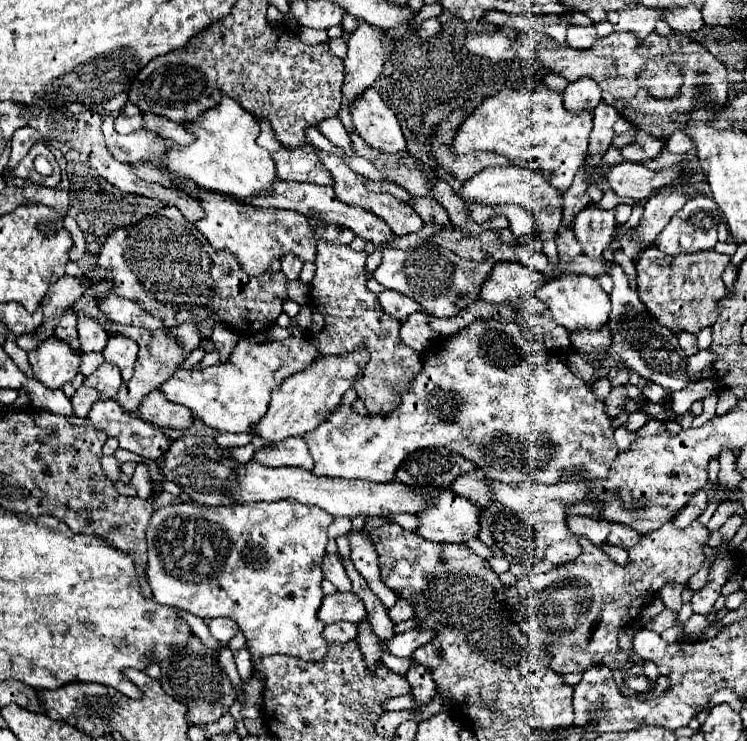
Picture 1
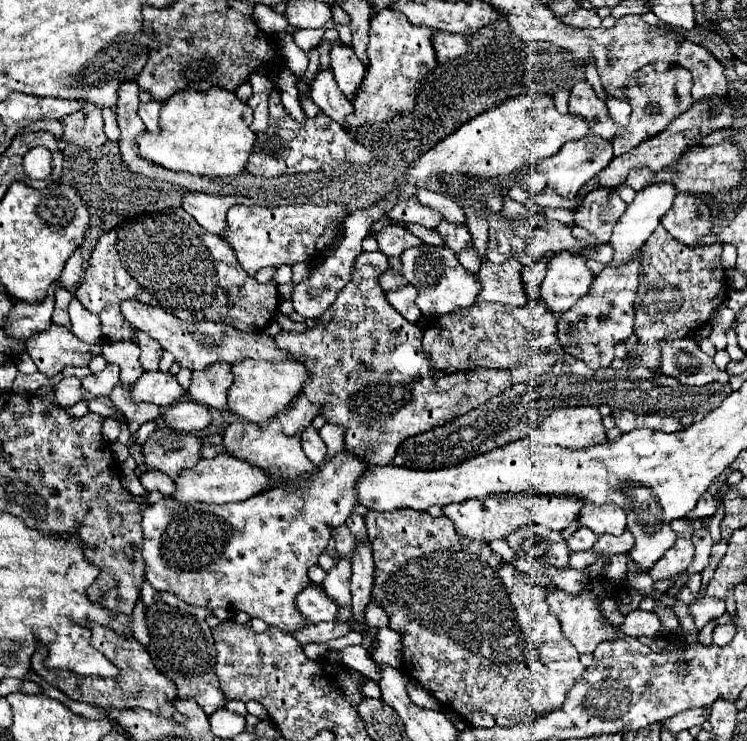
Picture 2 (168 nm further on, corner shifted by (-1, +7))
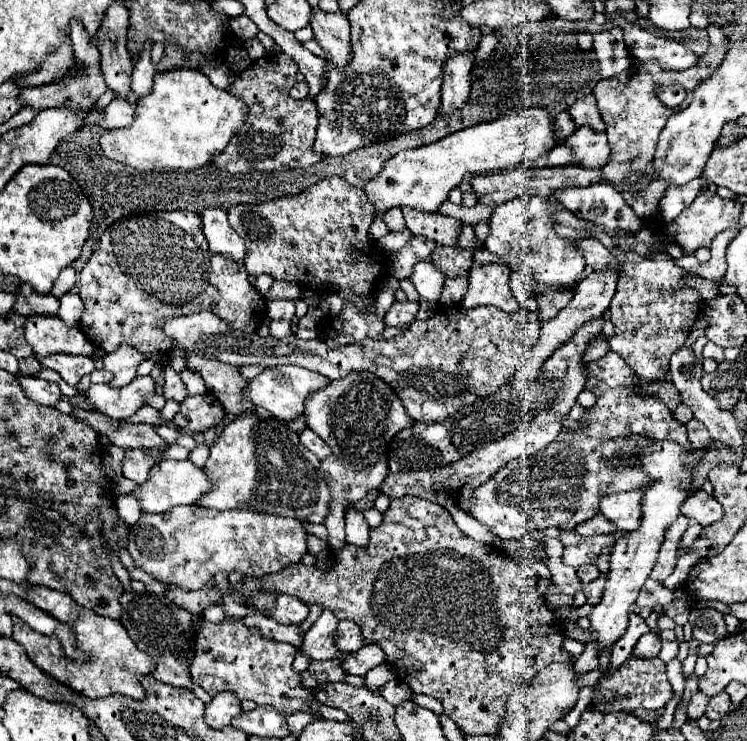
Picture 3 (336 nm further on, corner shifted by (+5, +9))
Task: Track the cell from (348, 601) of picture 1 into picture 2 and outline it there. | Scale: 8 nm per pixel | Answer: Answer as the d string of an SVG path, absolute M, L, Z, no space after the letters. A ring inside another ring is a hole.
M310 584L302 594L296 598L298 610L304 614L308 622L322 622L322 620L336 620L338 618L338 604L330 602L326 590L318 584Z

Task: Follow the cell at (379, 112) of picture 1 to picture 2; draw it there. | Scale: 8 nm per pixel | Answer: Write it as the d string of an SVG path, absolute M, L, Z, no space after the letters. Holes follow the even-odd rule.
M344 44L332 48L330 64L332 64L334 78L338 82L338 88L342 90L342 94L346 94L348 100L354 100L354 94L358 92L358 84L362 84L364 80L366 66L362 66L354 50Z

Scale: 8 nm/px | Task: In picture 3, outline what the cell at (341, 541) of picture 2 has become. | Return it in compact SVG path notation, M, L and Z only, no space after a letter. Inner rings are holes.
M254 416L236 418L224 426L214 446L210 446L210 456L204 468L208 480L212 480L212 488L196 502L196 506L222 512L248 504L248 508L256 508L258 512L288 516L312 524L322 524L328 514L330 490L322 478L320 460L316 460L306 448L300 448L298 434L288 426L266 426L264 420Z

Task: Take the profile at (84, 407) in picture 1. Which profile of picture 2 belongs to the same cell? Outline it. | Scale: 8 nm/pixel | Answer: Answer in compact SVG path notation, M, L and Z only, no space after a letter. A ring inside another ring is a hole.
M62 378L54 388L56 388L56 402L64 408L86 400L84 390L82 390L82 382L78 378Z

